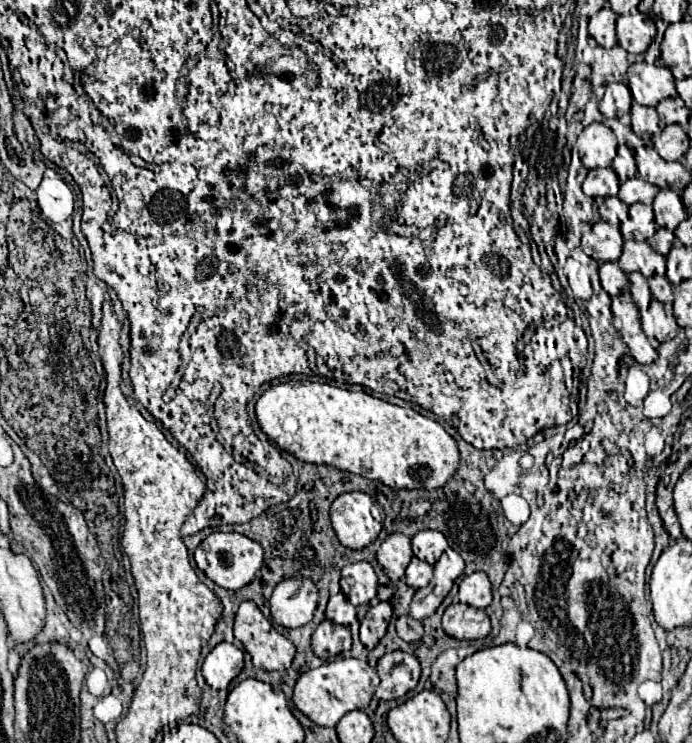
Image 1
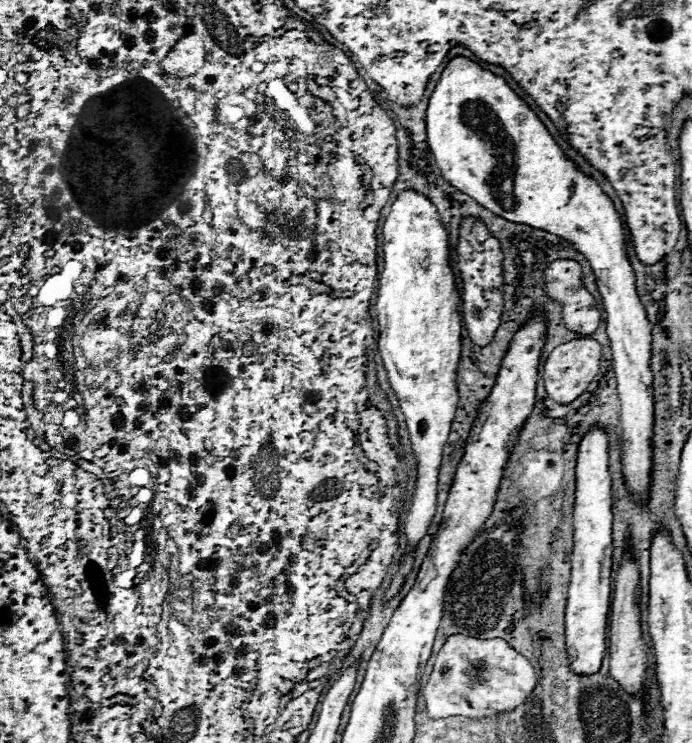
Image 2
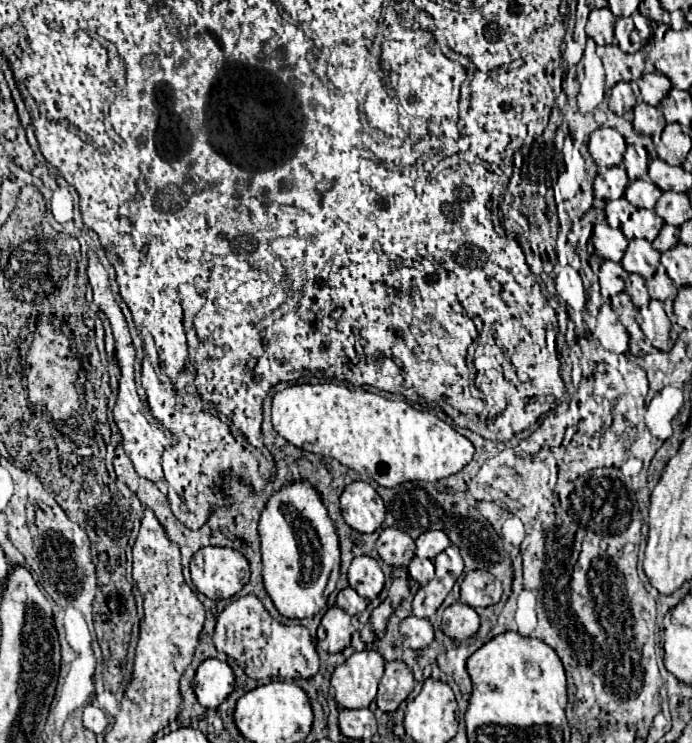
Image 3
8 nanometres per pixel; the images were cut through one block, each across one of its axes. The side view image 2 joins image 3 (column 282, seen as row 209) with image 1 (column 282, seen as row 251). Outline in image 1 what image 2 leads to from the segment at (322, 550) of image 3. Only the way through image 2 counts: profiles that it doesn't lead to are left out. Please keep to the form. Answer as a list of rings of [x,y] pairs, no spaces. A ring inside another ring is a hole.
[[[308,576],[282,578],[272,596],[272,620],[284,628],[300,628],[308,624],[318,606],[318,586]]]

